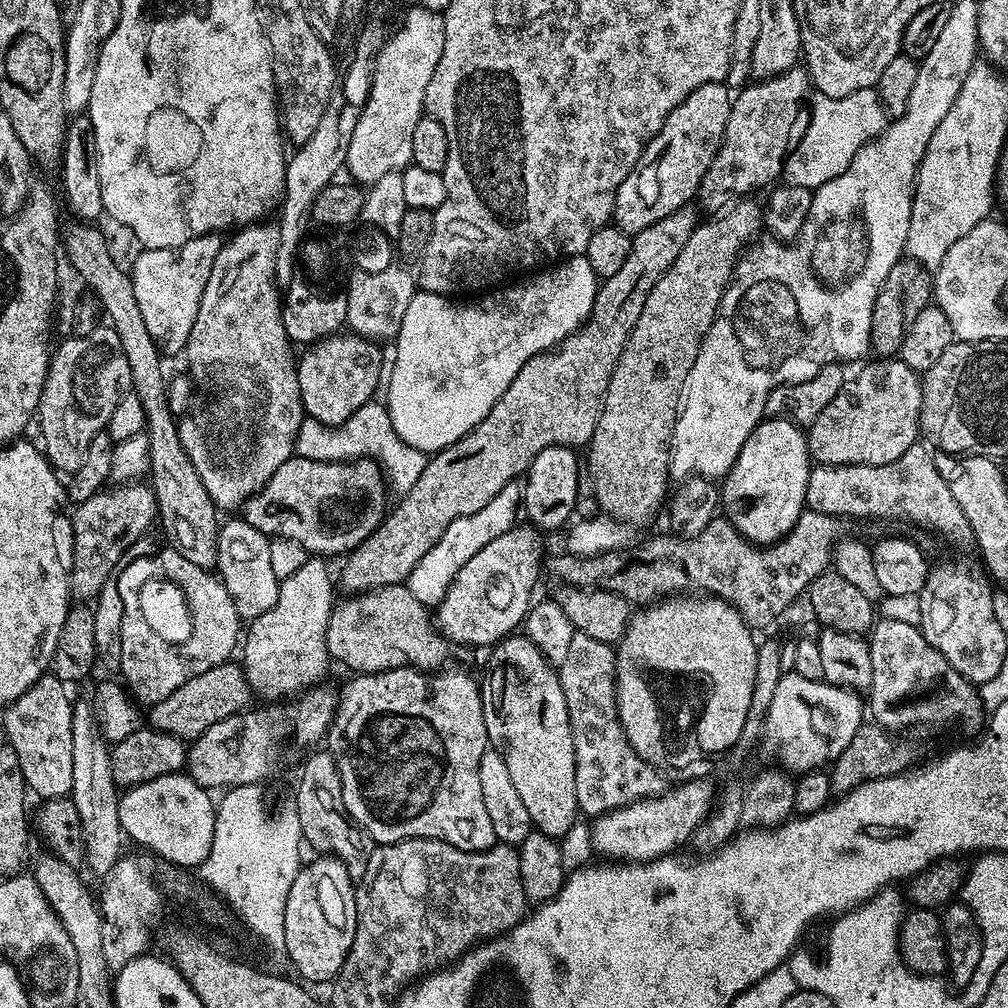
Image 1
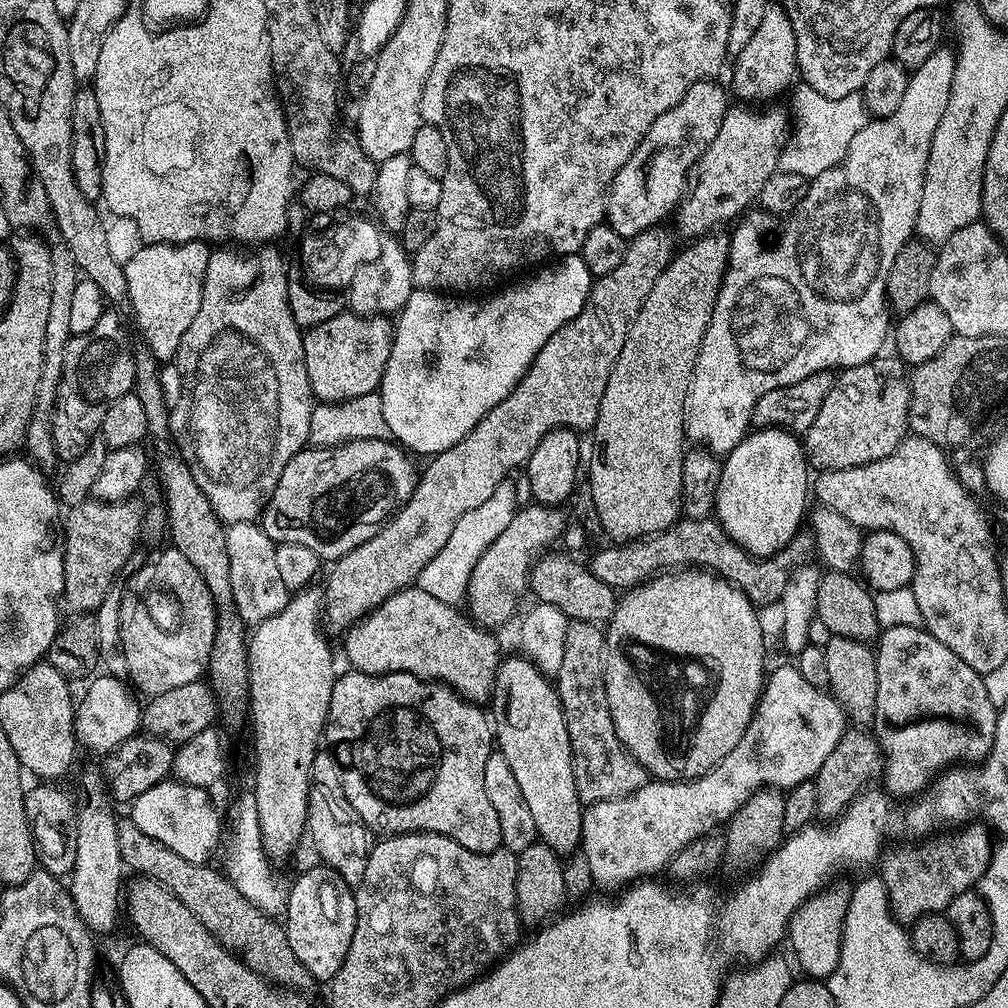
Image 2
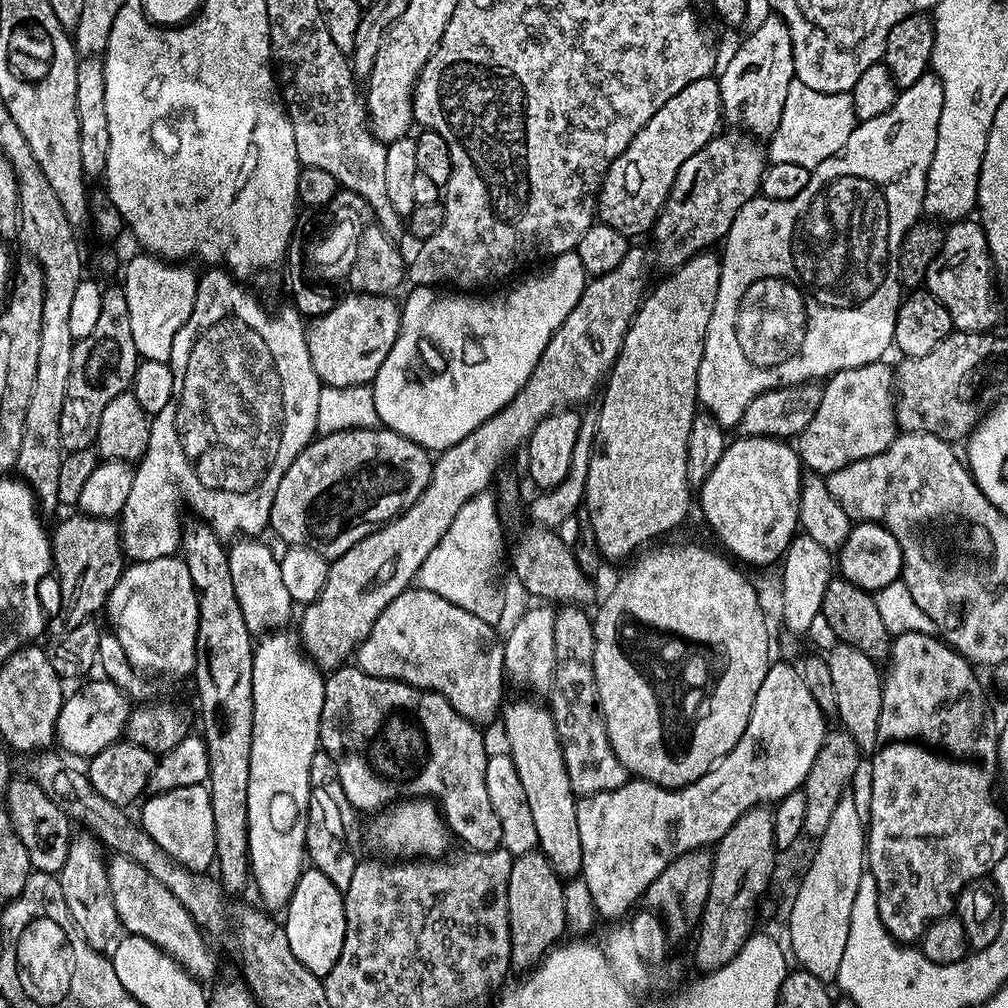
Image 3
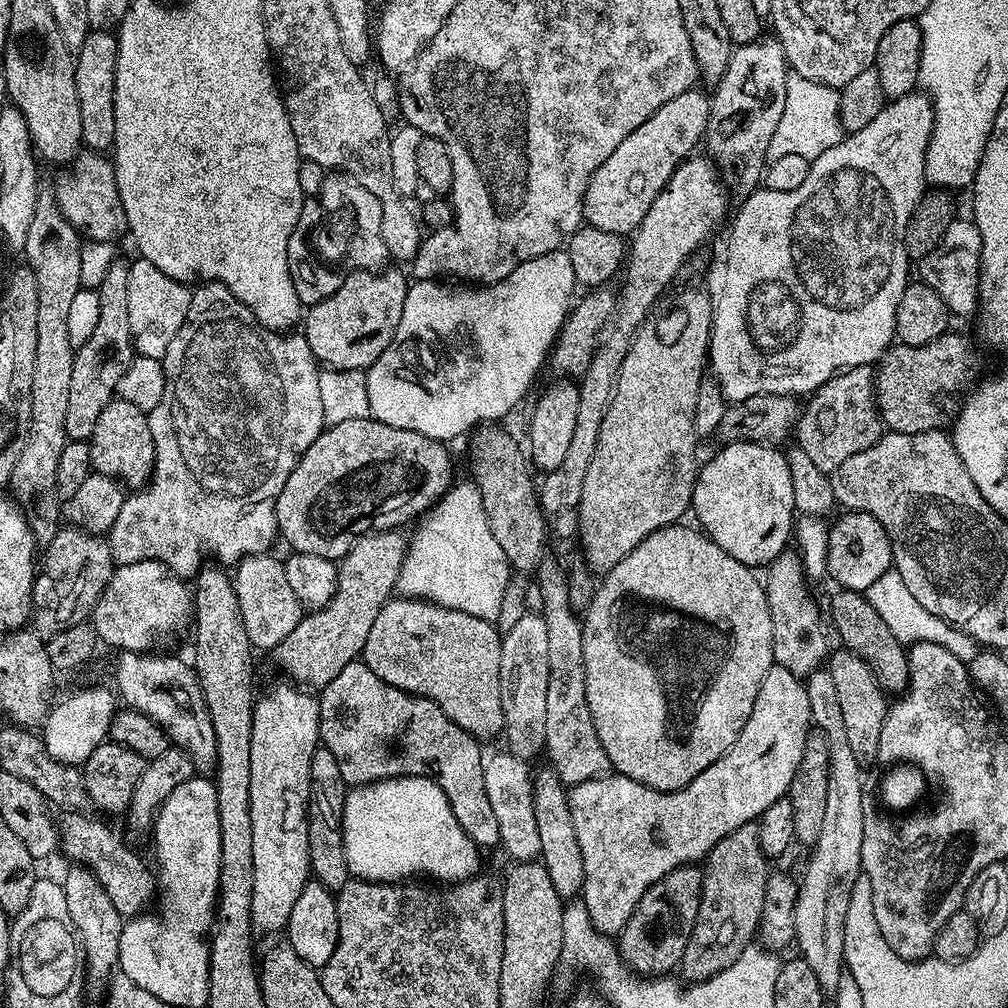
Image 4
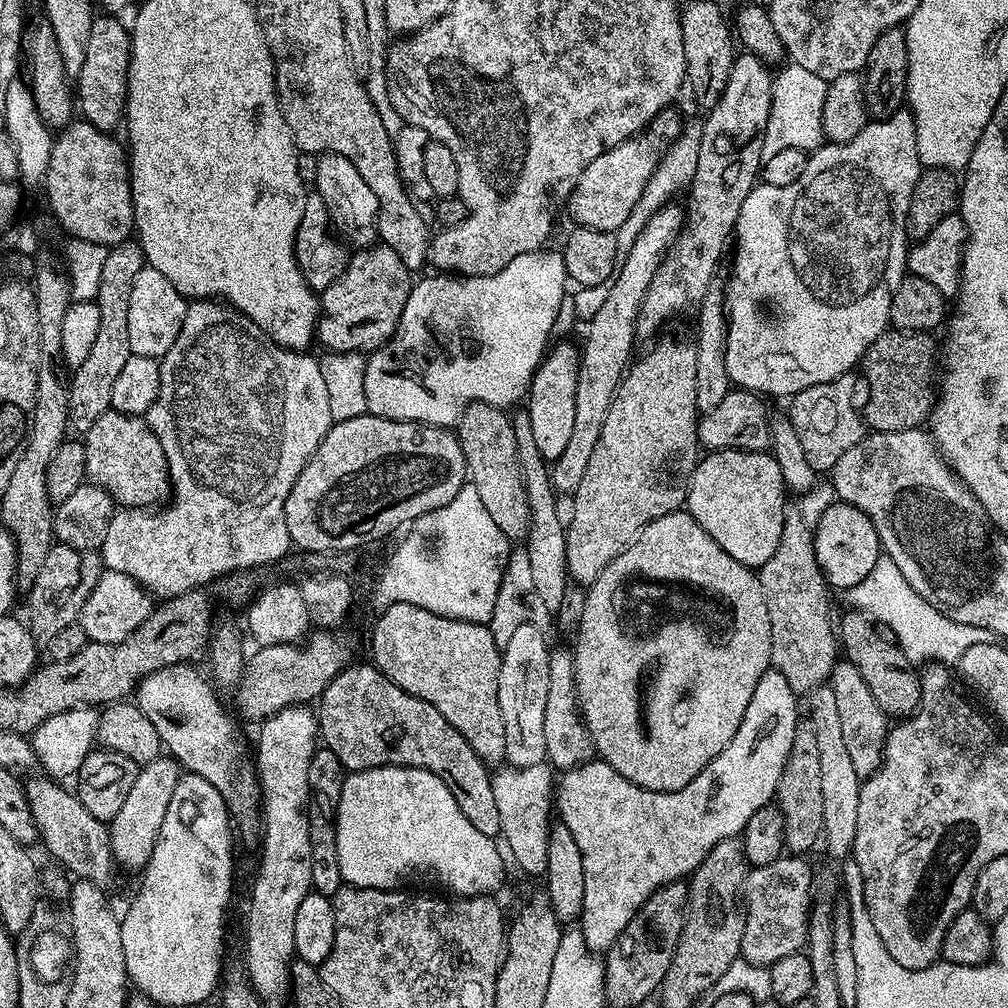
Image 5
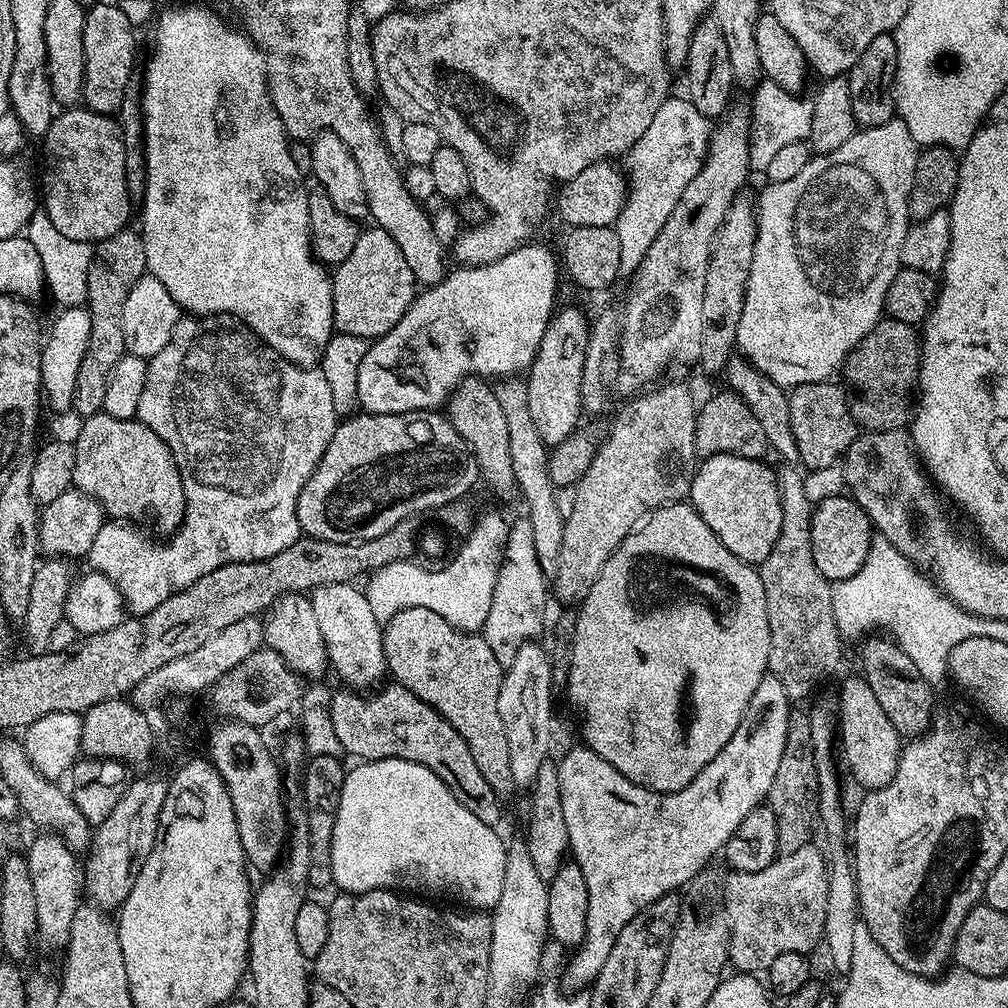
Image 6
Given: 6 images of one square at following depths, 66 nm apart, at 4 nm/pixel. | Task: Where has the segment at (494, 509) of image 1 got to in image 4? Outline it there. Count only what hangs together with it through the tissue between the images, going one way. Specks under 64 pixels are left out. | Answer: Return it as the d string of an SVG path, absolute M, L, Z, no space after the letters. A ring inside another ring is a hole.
M471 479L465 480L449 488L423 517L424 525L417 530L416 537L411 537L396 587L401 597L428 600L496 622L502 614L502 598L506 598L510 565L490 530L478 486Z

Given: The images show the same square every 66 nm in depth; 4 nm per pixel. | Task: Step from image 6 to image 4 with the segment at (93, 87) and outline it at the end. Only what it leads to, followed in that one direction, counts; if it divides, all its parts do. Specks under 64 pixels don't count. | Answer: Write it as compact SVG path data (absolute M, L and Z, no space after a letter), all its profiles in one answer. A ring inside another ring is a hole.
M108 30L89 31L86 42L75 53L74 86L78 90L78 114L82 114L82 144L85 149L107 153L114 142L114 74L118 46Z

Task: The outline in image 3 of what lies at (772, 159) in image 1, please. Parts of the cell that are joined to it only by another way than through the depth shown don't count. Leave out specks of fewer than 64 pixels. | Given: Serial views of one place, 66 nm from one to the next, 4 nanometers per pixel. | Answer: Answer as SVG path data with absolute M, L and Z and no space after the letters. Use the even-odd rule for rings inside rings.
M728 130L725 136L717 134L710 142L706 142L706 146L702 146L702 150L690 154L690 158L682 162L682 170L678 170L678 178L674 178L674 186L662 206L660 216L650 229L655 267L657 264L658 267L664 268L663 270L680 268L692 256L719 245L728 235L734 218L738 218L738 210L742 210L746 202L750 202L758 195L765 167L765 145L757 137L739 130Z

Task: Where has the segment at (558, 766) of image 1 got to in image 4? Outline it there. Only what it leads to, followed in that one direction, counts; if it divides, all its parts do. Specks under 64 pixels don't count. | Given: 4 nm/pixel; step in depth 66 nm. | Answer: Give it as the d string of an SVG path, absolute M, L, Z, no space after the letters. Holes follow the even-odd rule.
M544 766L541 772L535 773L532 782L532 797L534 798L535 817L538 821L538 842L540 843L538 859L546 866L546 874L550 874L550 882L554 882L554 890L558 890L560 899L565 902L583 893L586 878L586 865L582 862L582 849L578 846L578 834L574 831L574 818L570 818L568 794L569 789L561 782L551 766Z

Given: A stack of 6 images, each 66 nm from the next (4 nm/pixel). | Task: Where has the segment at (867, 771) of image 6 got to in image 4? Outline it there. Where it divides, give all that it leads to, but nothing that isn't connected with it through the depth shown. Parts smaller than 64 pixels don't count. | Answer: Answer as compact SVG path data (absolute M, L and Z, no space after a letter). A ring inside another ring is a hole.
M839 651L829 655L826 667L834 686L838 686L838 703L842 709L842 723L846 726L846 742L850 742L850 751L862 766L872 766L876 763L878 741L882 739L882 722L888 713L889 701L868 664L862 662L858 654Z

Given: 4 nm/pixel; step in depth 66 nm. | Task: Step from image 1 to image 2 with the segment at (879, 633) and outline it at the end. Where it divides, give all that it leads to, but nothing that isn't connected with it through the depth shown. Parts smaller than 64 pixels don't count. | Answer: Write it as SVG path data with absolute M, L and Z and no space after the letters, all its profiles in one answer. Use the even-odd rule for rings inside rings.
M890 626L881 631L878 639L874 644L876 654L876 669L878 670L878 702L876 703L876 719L874 721L874 735L880 744L881 753L884 757L882 760L882 781L883 787L887 789L893 797L908 796L912 798L917 795L918 790L924 790L931 785L932 781L940 775L941 772L953 767L963 765L965 762L980 762L987 756L992 743L994 742L994 730L996 729L996 718L998 715L998 705L990 702L990 694L986 694L986 682L981 673L970 670L950 646L942 646L938 638L929 634L928 629L921 626Z

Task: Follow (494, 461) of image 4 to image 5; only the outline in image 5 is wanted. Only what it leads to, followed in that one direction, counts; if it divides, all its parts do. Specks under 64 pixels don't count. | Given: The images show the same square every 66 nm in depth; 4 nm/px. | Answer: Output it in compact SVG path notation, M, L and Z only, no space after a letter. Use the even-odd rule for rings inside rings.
M471 404L460 415L454 431L466 458L468 480L482 497L482 506L486 506L490 518L494 518L498 530L502 530L509 541L523 541L527 537L528 527L532 525L532 515L520 473L512 416L505 409L495 408L492 404Z

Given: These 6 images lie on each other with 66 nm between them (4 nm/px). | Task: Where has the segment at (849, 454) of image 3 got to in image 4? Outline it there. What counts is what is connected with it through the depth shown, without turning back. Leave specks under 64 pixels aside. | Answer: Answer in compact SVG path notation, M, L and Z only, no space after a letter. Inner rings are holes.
M863 364L836 373L811 393L807 400L800 419L796 421L794 440L798 447L806 450L810 462L814 462L818 470L830 474L842 466L850 454L858 454L858 450L866 450L880 440L882 421L880 413L876 411L874 372L869 365Z

